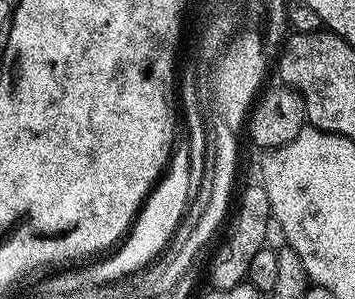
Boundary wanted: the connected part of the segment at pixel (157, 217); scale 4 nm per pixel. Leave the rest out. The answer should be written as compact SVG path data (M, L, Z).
M182 138L177 139L162 178L147 195L127 238L119 245L120 250L116 254L111 253L106 256L111 256L110 258L98 262L91 261L88 264L91 265L84 272L85 281L115 278L120 274L124 275L124 272L128 272L130 268L142 264L146 259L156 260L169 247L185 219L189 185L193 178L190 144Z

